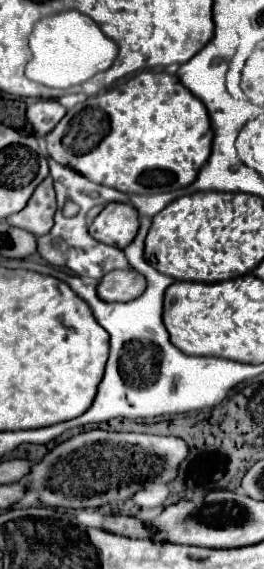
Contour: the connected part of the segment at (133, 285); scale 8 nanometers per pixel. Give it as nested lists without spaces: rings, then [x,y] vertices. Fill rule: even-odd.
[[[134,269],[110,271],[98,285],[98,297],[104,301],[132,301],[146,289],[146,277]]]

